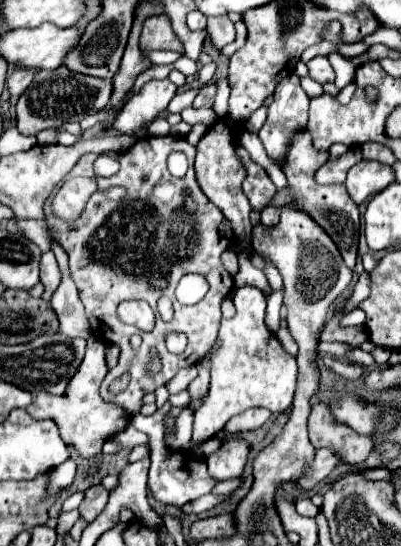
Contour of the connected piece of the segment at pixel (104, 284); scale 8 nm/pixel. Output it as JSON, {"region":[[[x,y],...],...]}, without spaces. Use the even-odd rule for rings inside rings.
{"region":[[[143,137],[129,151],[119,153],[117,161],[121,163],[117,175],[109,179],[95,177],[97,191],[87,201],[81,219],[69,223],[55,217],[51,205],[58,187],[55,187],[46,201],[44,209],[49,213],[47,225],[55,229],[59,243],[69,255],[69,271],[77,285],[79,299],[85,305],[91,333],[107,343],[117,343],[121,347],[117,367],[107,373],[101,385],[101,397],[109,403],[125,407],[131,415],[137,415],[145,393],[151,393],[157,387],[165,385],[181,367],[191,367],[199,363],[215,343],[221,321],[219,305],[231,293],[231,275],[223,267],[221,253],[227,251],[235,241],[231,221],[227,221],[227,217],[219,213],[219,207],[215,207],[195,185],[195,147],[185,137]],[[175,149],[183,151],[189,157],[189,171],[181,179],[173,177],[167,171],[167,155]],[[109,187],[125,187],[127,197],[121,201],[105,199],[103,191]],[[187,273],[201,273],[209,281],[209,293],[193,307],[179,305],[179,301],[175,299],[175,287],[179,279]],[[159,297],[169,297],[173,303],[175,313],[173,321],[169,323],[161,321],[161,315],[157,311]],[[127,299],[147,301],[157,315],[155,329],[147,333],[147,337],[143,337],[143,347],[139,349],[143,353],[137,351],[135,355],[131,355],[129,337],[141,331],[137,327],[119,323],[117,317],[117,305]],[[169,331],[179,331],[187,335],[189,343],[181,355],[171,355],[165,349],[165,335]],[[151,347],[155,347],[163,359],[163,371],[155,377],[145,375],[145,361]],[[125,369],[131,369],[131,383],[125,391],[111,395],[109,385],[117,377],[121,377]]]}

